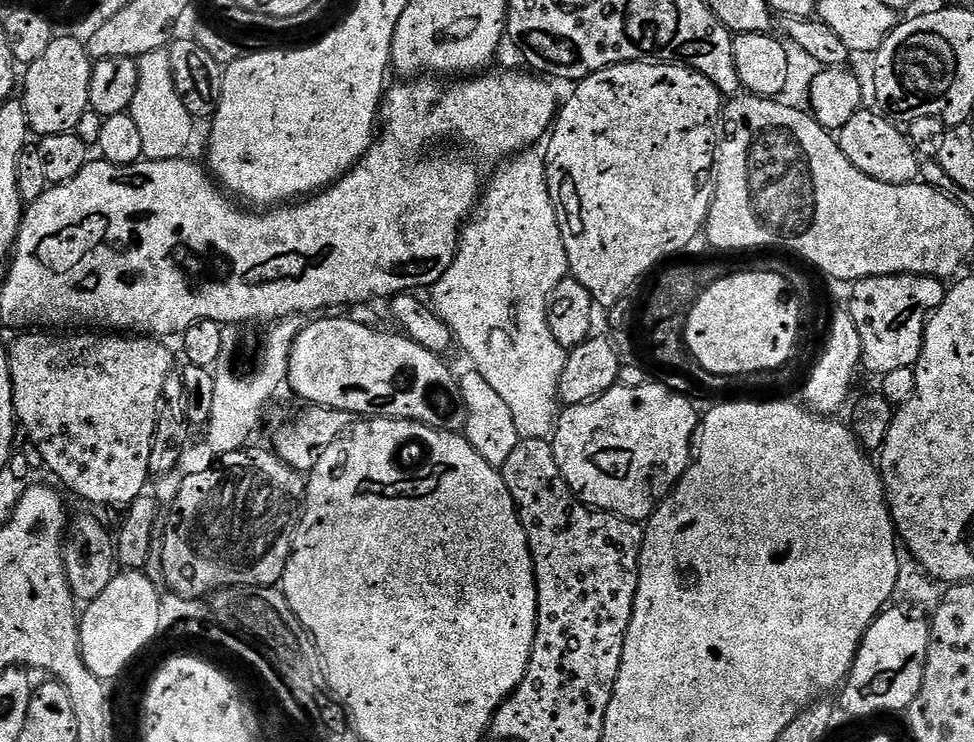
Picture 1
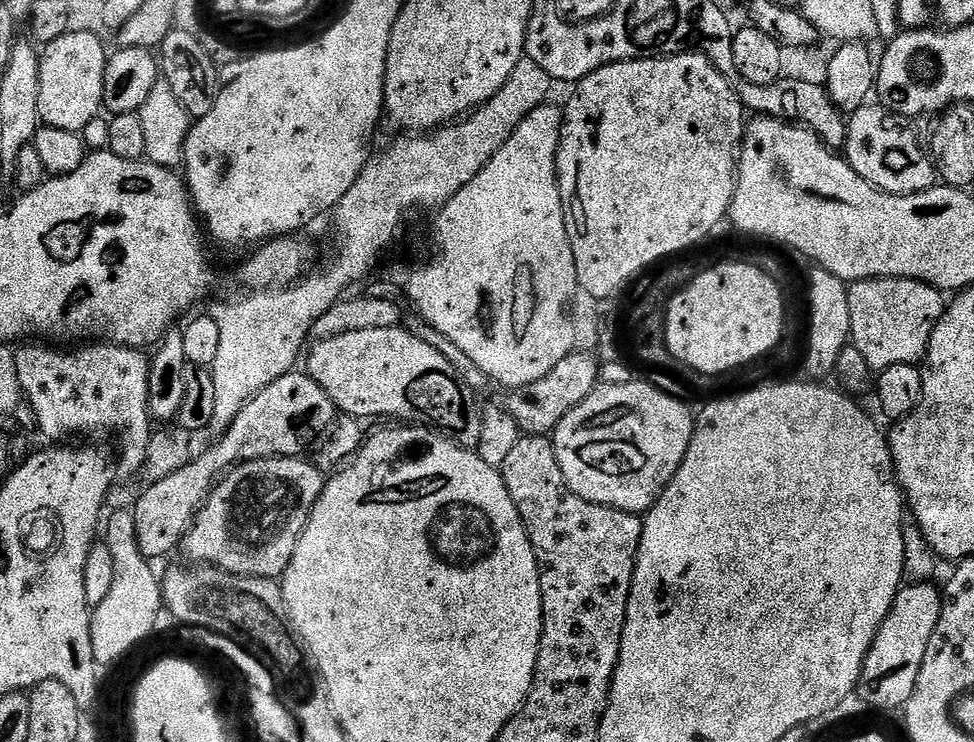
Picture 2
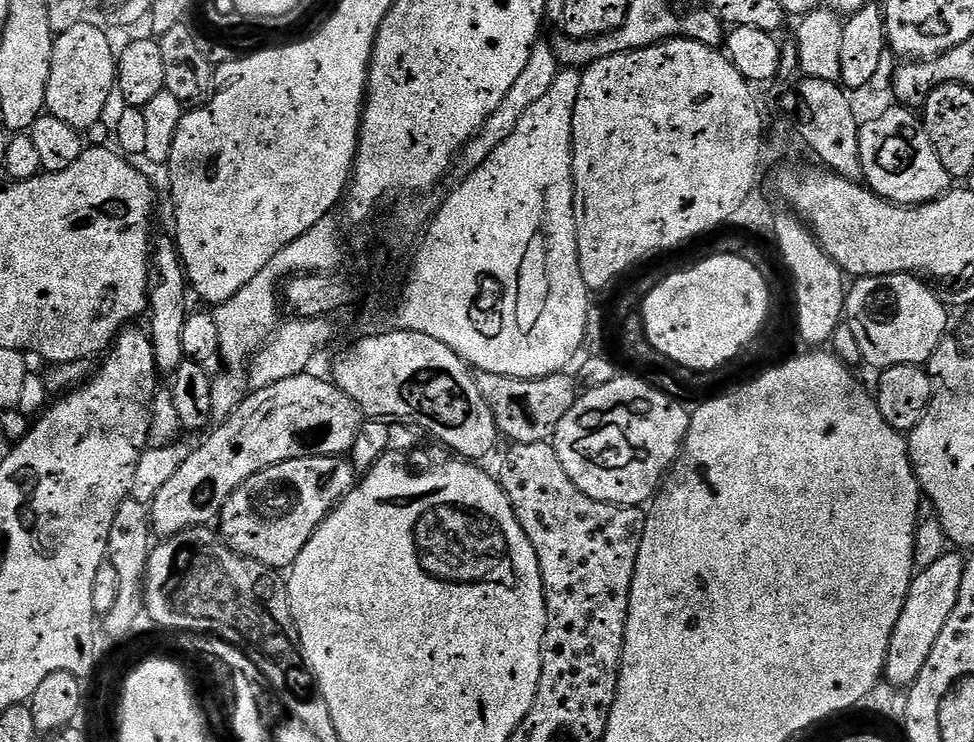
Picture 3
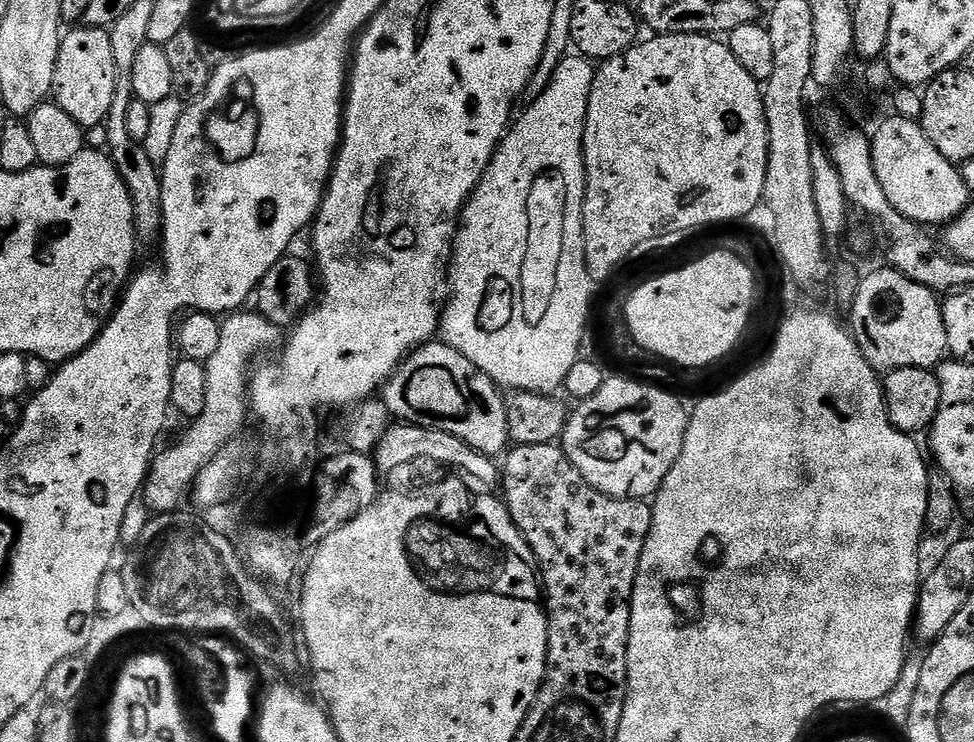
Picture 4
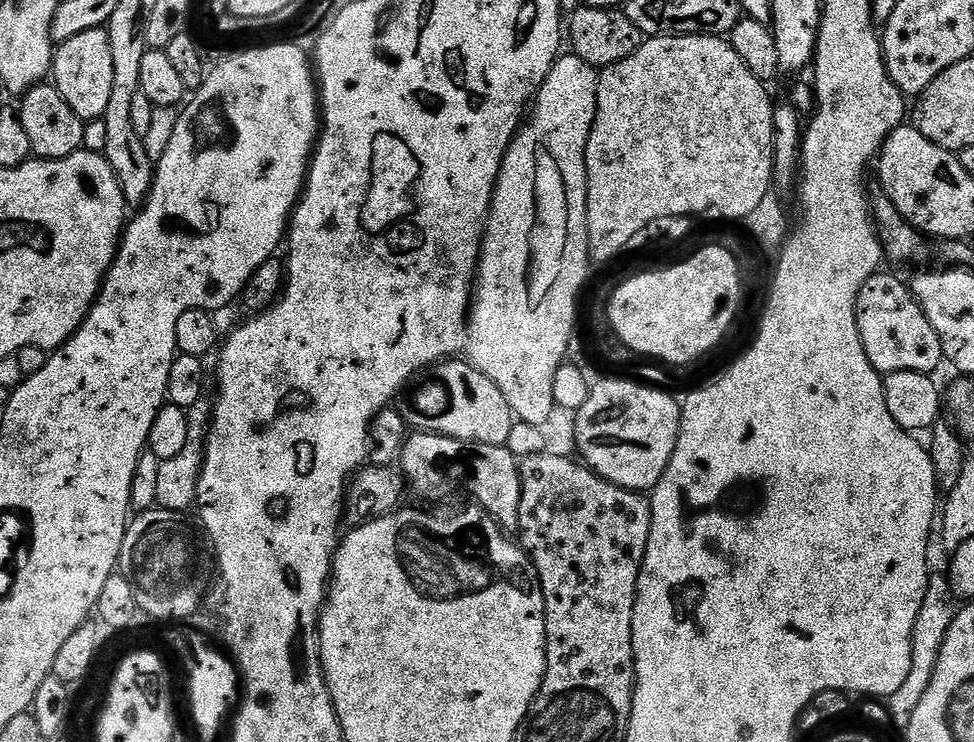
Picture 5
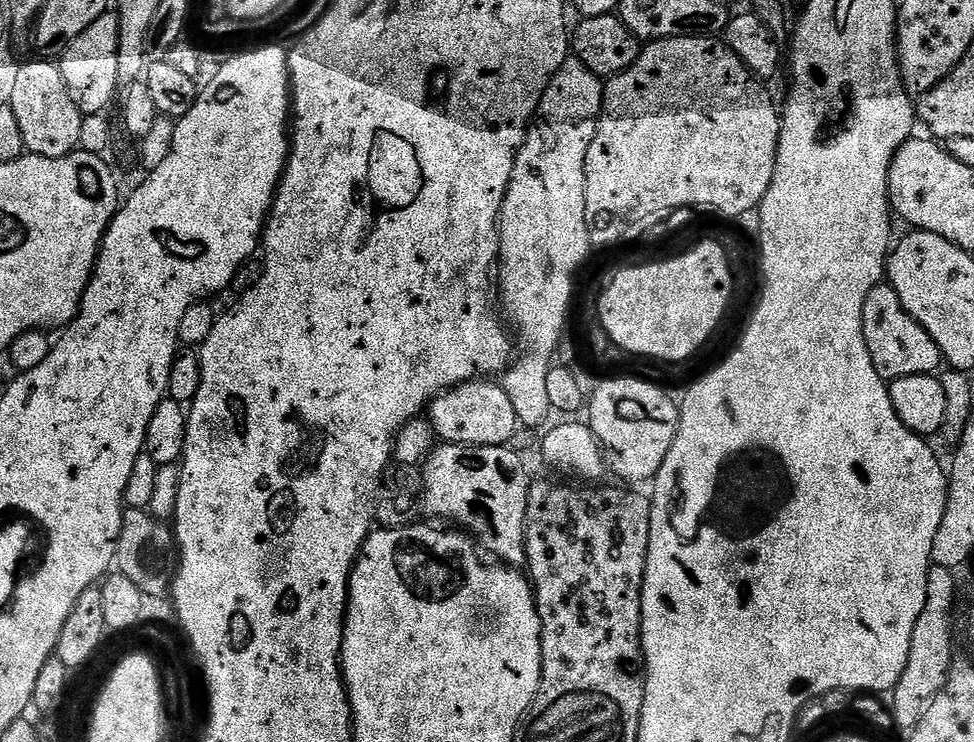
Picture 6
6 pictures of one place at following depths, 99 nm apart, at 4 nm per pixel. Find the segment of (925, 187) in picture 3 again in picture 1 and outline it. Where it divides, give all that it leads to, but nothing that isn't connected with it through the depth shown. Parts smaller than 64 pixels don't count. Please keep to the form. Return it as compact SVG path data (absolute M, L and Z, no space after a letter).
M856 112L854 118L850 118L850 122L846 122L846 126L838 133L840 148L846 154L846 158L850 158L850 162L854 162L858 170L862 170L862 174L878 182L913 183L920 174L921 157L916 157L915 146L895 128L897 125L887 115L876 112Z

